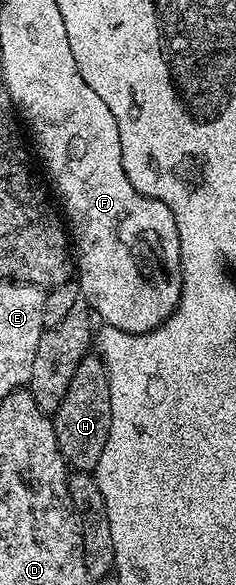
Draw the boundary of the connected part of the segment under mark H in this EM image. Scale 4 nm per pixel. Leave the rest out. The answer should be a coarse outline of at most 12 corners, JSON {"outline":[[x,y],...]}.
{"outline":[[88,354],[53,413],[69,467],[92,472],[110,425],[106,363]]}

